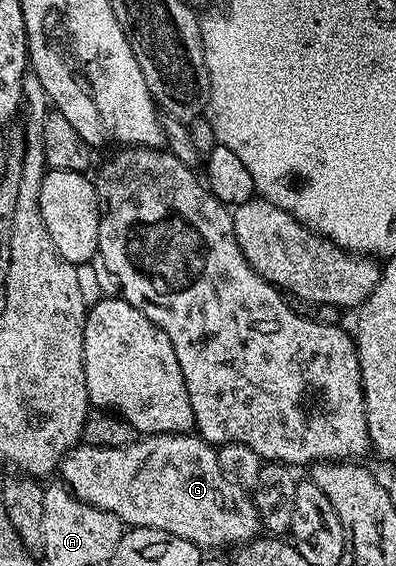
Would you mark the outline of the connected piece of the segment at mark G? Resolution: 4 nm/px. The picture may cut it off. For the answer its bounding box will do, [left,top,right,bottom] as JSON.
[59,433,263,549]

